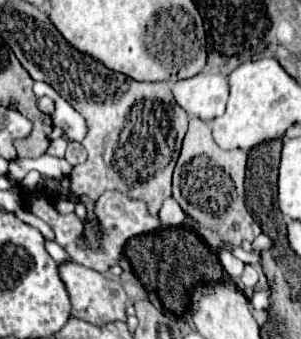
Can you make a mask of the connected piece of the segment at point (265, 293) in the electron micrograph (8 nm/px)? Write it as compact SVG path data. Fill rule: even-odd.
M270 280L266 282L266 288L260 288L256 290L252 296L250 296L250 306L256 308L256 310L268 310L270 308L270 294L272 294L272 288L270 288Z

